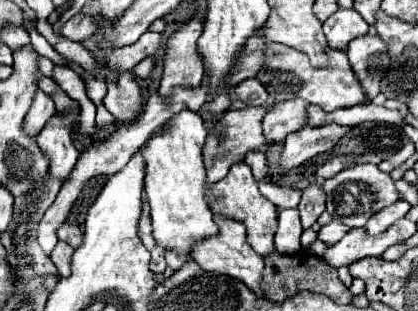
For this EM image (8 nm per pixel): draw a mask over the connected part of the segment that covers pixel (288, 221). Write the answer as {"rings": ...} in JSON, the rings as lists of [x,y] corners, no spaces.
{"rings":[[[283,209],[279,213],[279,229],[275,233],[275,249],[285,255],[293,255],[301,249],[299,237],[303,233],[299,211],[297,209]]]}

